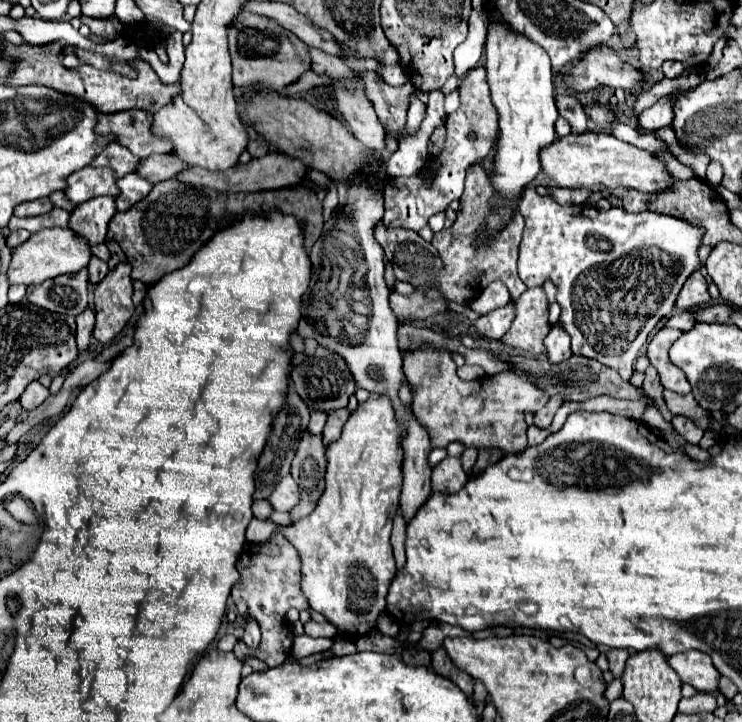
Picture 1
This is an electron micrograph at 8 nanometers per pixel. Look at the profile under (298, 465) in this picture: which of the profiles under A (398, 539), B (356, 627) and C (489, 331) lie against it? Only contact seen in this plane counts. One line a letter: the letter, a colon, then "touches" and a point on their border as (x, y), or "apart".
A: apart
B: touches (323, 489)
C: apart

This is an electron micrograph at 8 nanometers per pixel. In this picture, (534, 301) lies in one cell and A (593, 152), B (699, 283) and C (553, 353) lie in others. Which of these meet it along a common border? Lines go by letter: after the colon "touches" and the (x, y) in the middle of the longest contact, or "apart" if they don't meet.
A: apart
B: apart
C: touches (544, 340)

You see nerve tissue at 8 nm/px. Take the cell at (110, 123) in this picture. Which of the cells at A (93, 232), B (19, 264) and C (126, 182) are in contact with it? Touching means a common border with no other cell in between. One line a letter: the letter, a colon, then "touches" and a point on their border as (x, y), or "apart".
A: apart
B: apart
C: apart

